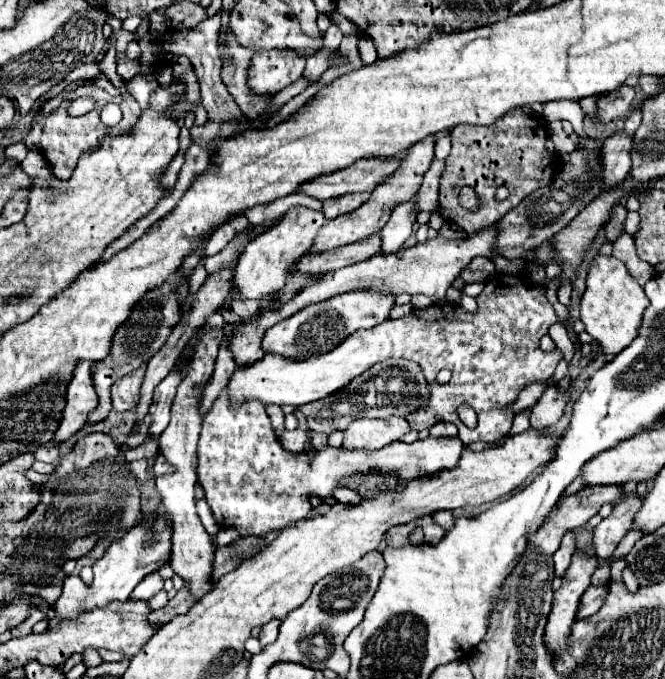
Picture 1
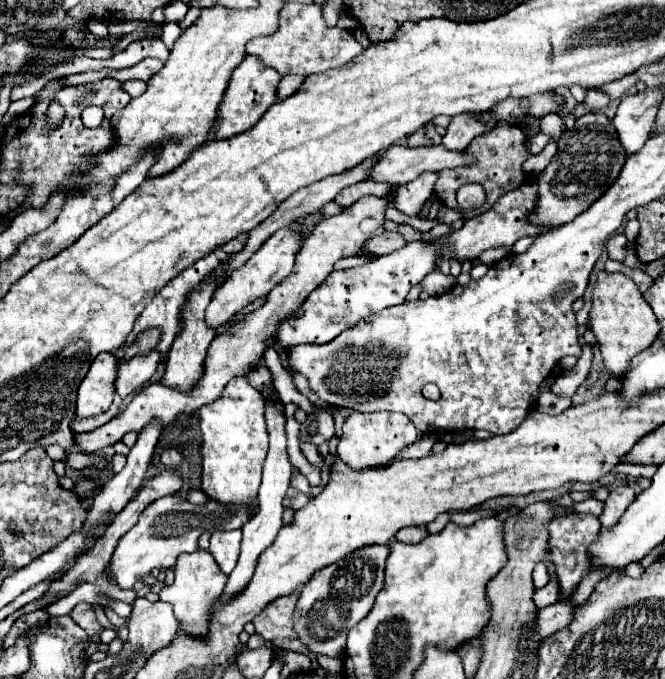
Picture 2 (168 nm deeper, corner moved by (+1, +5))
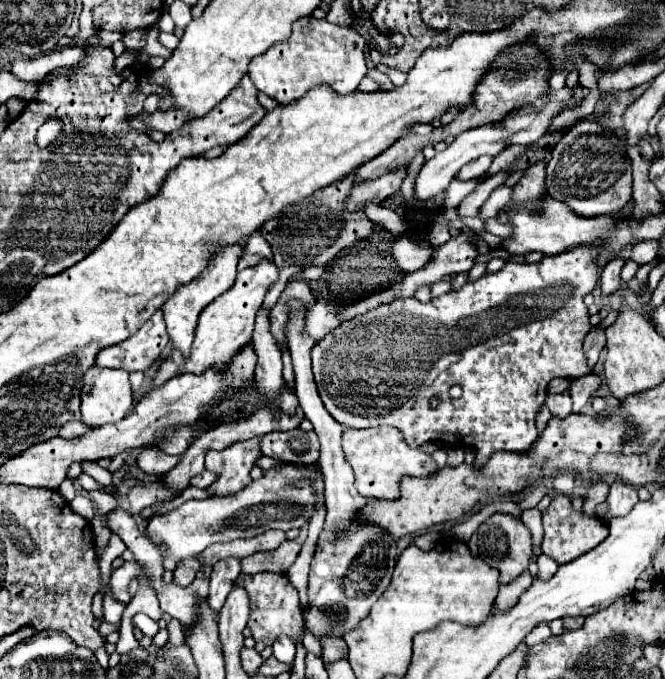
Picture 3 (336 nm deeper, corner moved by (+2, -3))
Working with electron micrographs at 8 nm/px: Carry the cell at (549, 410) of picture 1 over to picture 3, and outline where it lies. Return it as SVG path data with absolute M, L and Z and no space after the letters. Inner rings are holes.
M592 328L590 334L584 340L584 354L586 354L586 362L590 362L588 366L594 368L594 364L598 362L600 350L606 344L606 336L604 336L604 328Z

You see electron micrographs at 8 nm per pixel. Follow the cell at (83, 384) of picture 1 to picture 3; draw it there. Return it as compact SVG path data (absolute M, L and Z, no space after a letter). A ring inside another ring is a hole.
M90 368L84 374L82 420L88 426L120 422L132 408L132 390L128 372L112 368Z

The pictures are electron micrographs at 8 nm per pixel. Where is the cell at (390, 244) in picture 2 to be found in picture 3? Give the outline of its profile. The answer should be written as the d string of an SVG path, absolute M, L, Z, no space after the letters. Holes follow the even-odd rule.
M396 238L392 240L392 248L388 248L392 252L392 258L396 260L396 264L404 270L420 270L426 264L426 258L430 256L428 248L420 248L416 246L410 238Z

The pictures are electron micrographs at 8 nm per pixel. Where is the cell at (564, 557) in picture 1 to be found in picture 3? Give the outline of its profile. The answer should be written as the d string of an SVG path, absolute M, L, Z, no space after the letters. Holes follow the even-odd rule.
M542 622L542 624L534 626L532 632L526 636L526 644L534 646L534 644L538 644L538 642L544 642L544 640L550 638L550 636L552 636L552 632L550 632L550 628L548 628L548 622Z

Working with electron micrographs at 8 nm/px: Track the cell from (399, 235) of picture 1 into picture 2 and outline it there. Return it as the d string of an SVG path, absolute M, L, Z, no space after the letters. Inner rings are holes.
M427 172L419 174L417 180L399 186L395 192L395 208L401 210L403 214L415 216L423 208L423 204L431 198L437 178L439 178L437 172Z

